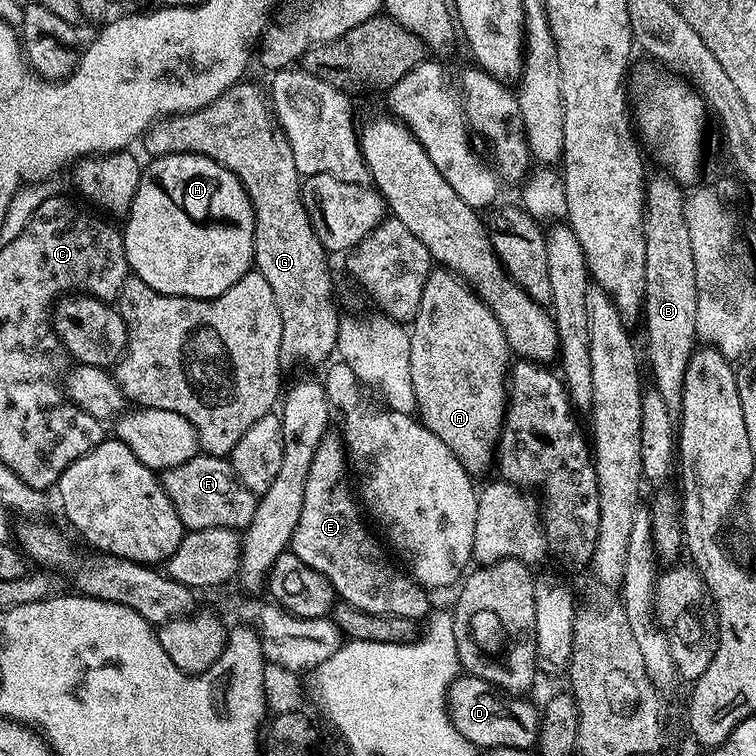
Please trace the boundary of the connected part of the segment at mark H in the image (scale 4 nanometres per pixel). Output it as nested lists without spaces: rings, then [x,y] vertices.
[[[187,152],[149,159],[122,224],[131,275],[158,294],[209,300],[254,268],[256,215],[247,190],[214,158]]]

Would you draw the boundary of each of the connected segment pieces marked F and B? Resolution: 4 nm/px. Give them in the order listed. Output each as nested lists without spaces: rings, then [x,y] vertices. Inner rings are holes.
[[[197,454],[190,462],[167,468],[162,483],[185,529],[230,528],[243,530],[254,518],[257,497],[234,474],[231,463],[222,456]]]
[[[660,170],[657,176],[649,175],[646,180],[644,190],[644,233],[646,234],[646,286],[644,287],[644,306],[642,309],[642,321],[644,320],[644,332],[648,335],[648,360],[646,356],[646,366],[656,375],[656,384],[654,390],[658,394],[662,394],[662,402],[668,404],[669,409],[679,409],[682,402],[682,382],[686,374],[686,366],[692,353],[698,347],[696,339],[696,319],[698,318],[698,290],[696,289],[696,271],[694,270],[694,246],[690,246],[690,230],[686,226],[686,218],[684,217],[684,202],[686,199],[685,189],[676,179],[667,171]]]

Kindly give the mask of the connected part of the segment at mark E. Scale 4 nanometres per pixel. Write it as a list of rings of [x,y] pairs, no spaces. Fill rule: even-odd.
[[[324,435],[322,442],[318,442],[318,450],[314,450],[314,462],[310,462],[310,474],[306,474],[306,494],[302,494],[302,512],[298,517],[298,524],[294,526],[290,550],[299,560],[306,562],[310,570],[318,570],[318,574],[326,577],[343,603],[358,610],[366,610],[370,614],[423,621],[430,612],[429,593],[424,585],[416,583],[407,571],[399,572],[384,561],[384,552],[380,549],[379,542],[368,533],[368,528],[364,525],[365,517],[362,515],[361,505],[354,499],[353,489],[352,492],[348,489],[350,464],[346,459],[343,439],[339,435],[332,435]]]

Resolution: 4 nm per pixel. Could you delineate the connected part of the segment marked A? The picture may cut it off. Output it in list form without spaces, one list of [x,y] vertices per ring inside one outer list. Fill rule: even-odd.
[[[437,267],[426,278],[426,286],[422,290],[422,302],[418,306],[418,314],[410,321],[410,382],[414,382],[414,398],[416,399],[416,412],[420,423],[425,424],[430,431],[438,434],[446,446],[462,462],[462,466],[470,474],[484,472],[487,468],[491,469],[494,464],[496,454],[496,444],[500,441],[500,431],[504,429],[504,411],[508,409],[508,374],[510,365],[513,363],[514,353],[508,346],[508,339],[490,306],[480,297],[479,293],[473,291],[471,285],[465,280],[460,279],[455,272],[447,268]]]

